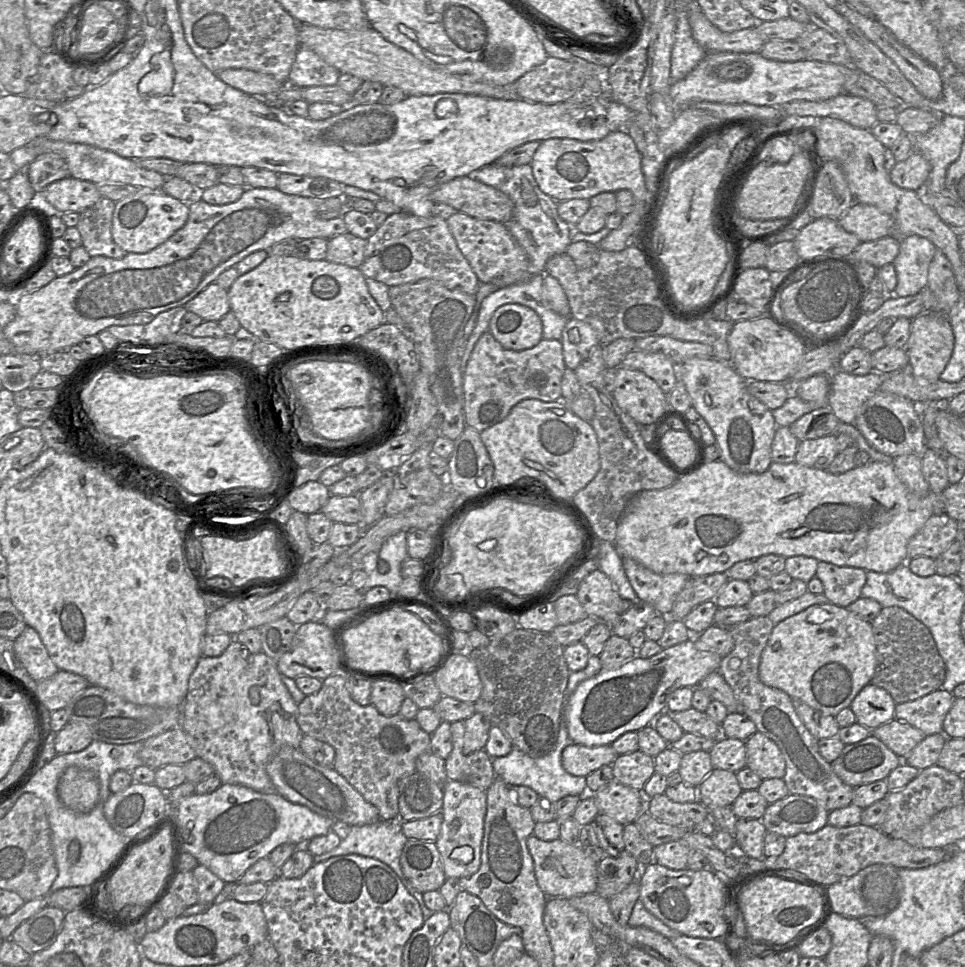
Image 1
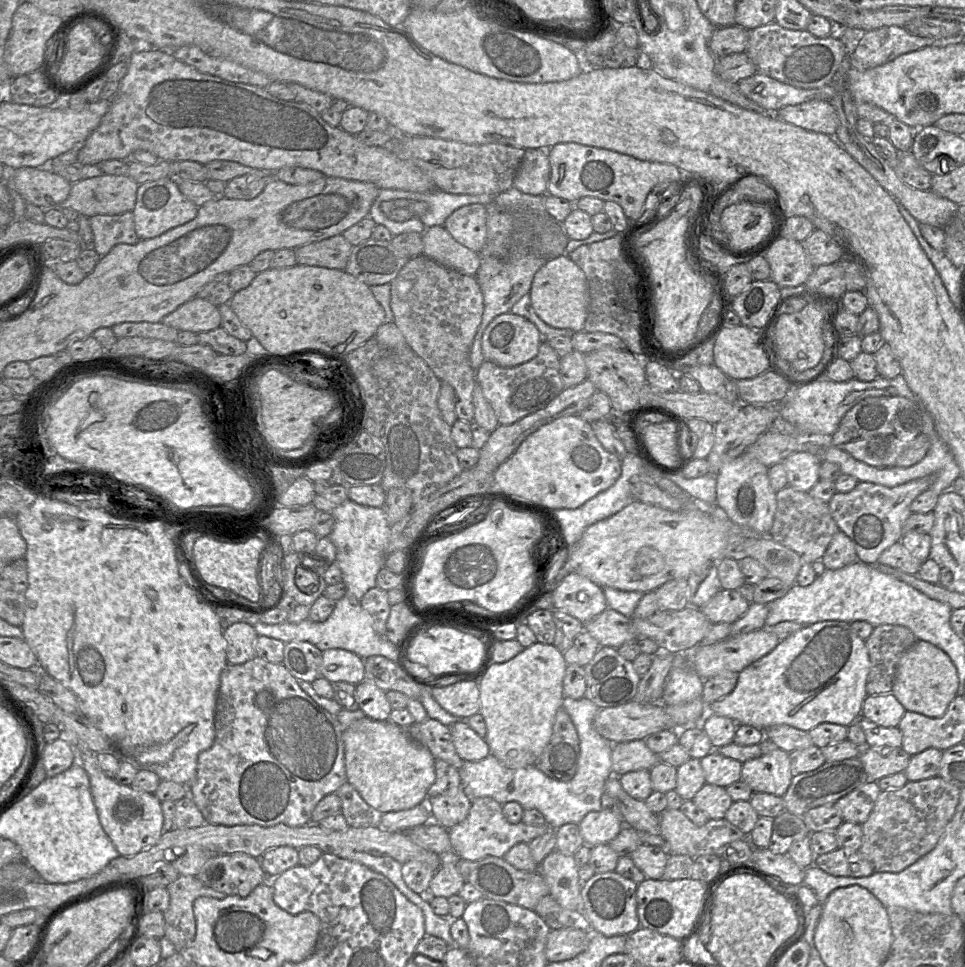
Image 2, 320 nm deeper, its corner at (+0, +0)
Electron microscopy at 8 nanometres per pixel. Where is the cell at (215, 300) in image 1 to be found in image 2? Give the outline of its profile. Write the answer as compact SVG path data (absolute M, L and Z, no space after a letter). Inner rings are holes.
M194 297L162 319L162 323L178 331L201 333L221 326L219 306Z

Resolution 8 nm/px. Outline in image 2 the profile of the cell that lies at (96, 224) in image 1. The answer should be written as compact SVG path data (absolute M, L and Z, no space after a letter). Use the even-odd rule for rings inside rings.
M128 211L118 215L94 215L89 217L93 232L93 249L105 256L118 244L136 244L134 215Z

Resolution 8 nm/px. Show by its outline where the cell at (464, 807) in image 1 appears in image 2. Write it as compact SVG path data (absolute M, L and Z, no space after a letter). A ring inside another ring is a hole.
M454 852L439 856L441 867L430 882L428 896L449 898L458 894L465 884L465 880L456 868L456 863L461 858Z

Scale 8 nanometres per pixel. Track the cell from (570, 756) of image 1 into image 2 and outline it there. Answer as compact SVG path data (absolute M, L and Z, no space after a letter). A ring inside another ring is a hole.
M645 740L614 744L612 774L619 777L632 771L650 770L659 761L659 756L647 747Z

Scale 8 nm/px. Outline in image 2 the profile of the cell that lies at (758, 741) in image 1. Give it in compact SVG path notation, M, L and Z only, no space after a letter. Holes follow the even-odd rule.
M780 748L742 765L741 780L755 793L783 797L792 778L789 753Z

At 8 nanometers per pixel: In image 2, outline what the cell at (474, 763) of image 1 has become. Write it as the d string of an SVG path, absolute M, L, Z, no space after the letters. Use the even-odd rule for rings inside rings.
M427 718L419 724L419 735L435 759L444 760L456 769L462 766L464 760L456 752L449 726Z

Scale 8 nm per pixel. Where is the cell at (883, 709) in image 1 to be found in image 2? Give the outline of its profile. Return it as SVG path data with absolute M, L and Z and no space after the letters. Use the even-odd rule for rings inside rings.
M892 694L868 695L861 716L882 727L897 727L905 714L903 705Z

